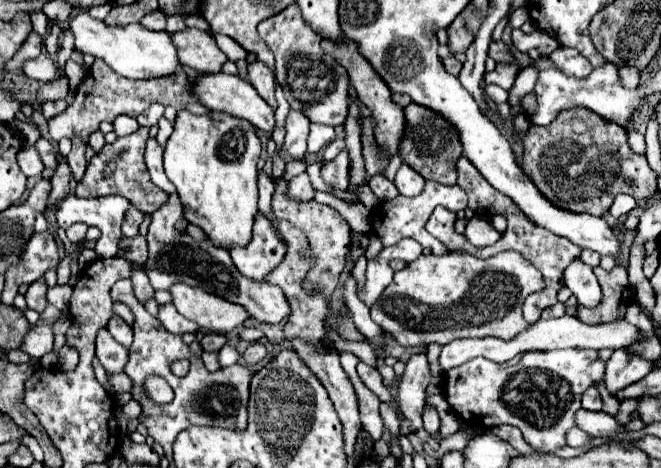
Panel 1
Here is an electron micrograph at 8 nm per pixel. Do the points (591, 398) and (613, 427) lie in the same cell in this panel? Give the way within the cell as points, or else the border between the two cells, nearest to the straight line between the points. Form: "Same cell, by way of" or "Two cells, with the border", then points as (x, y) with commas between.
Two cells, with the border (581, 408), (595, 412), (602, 410)

